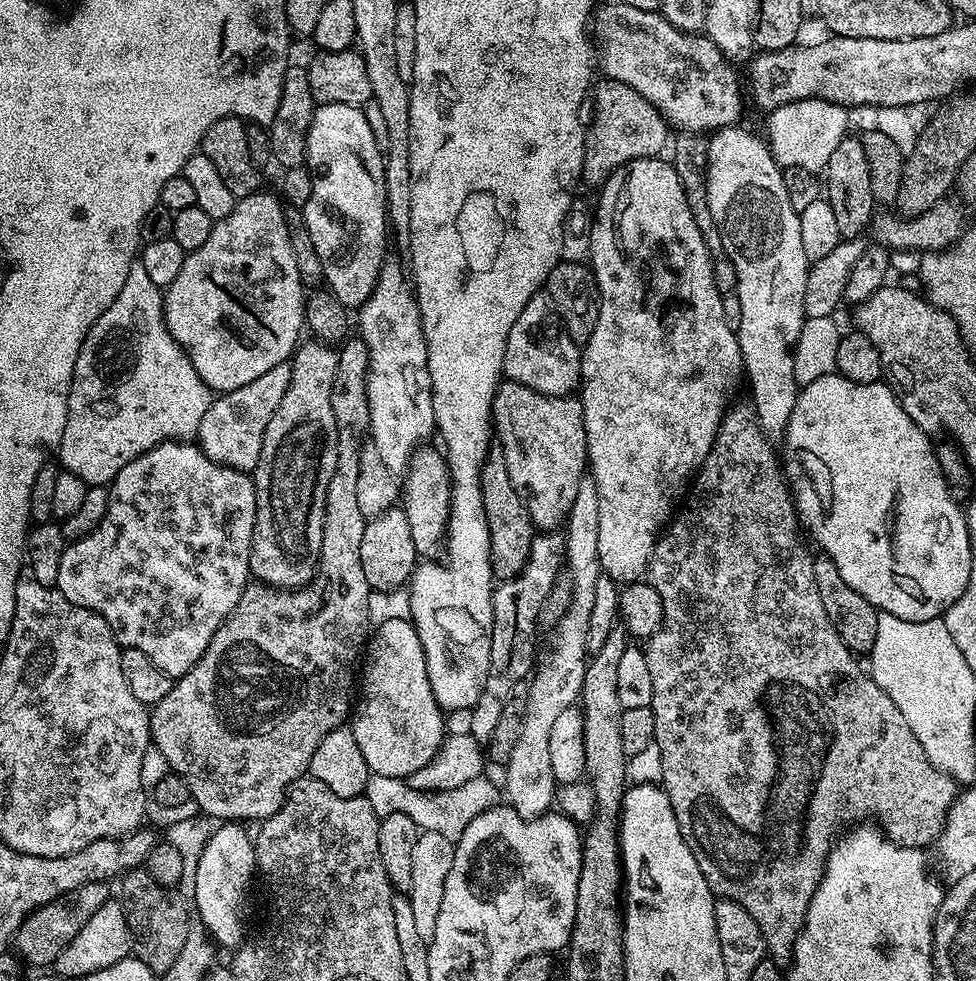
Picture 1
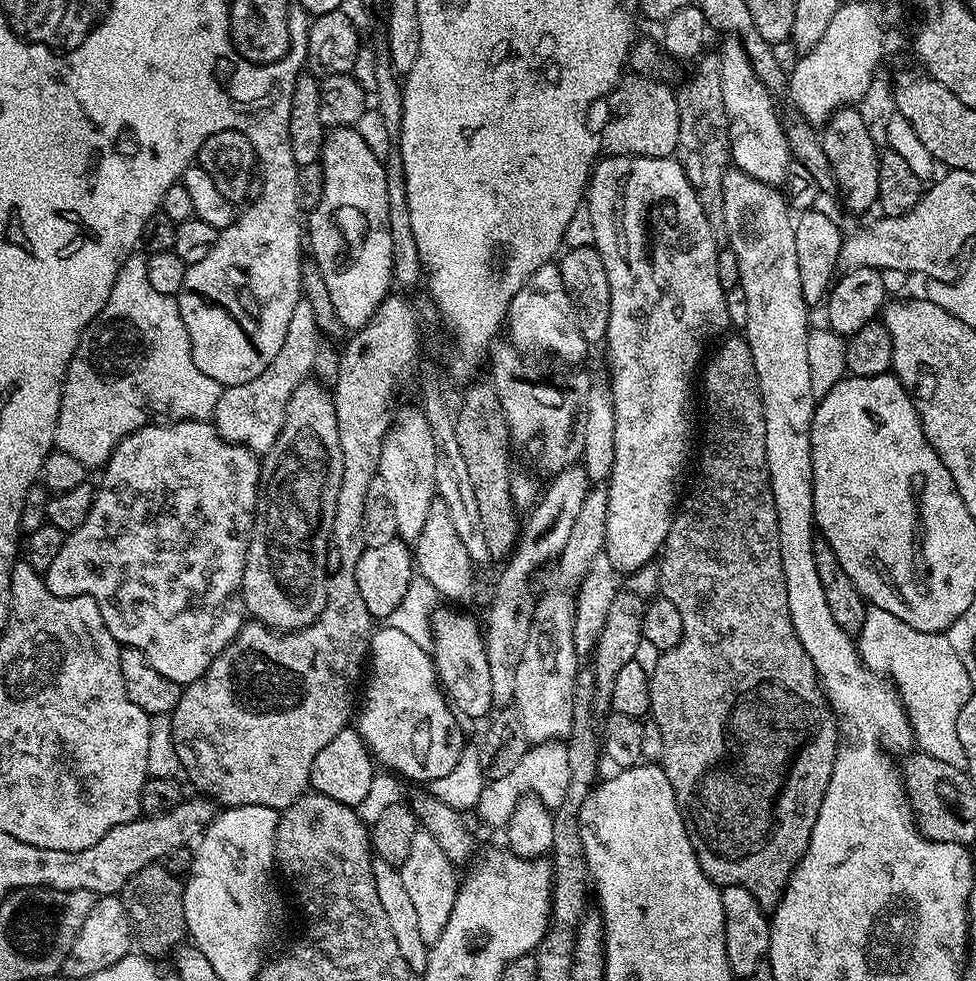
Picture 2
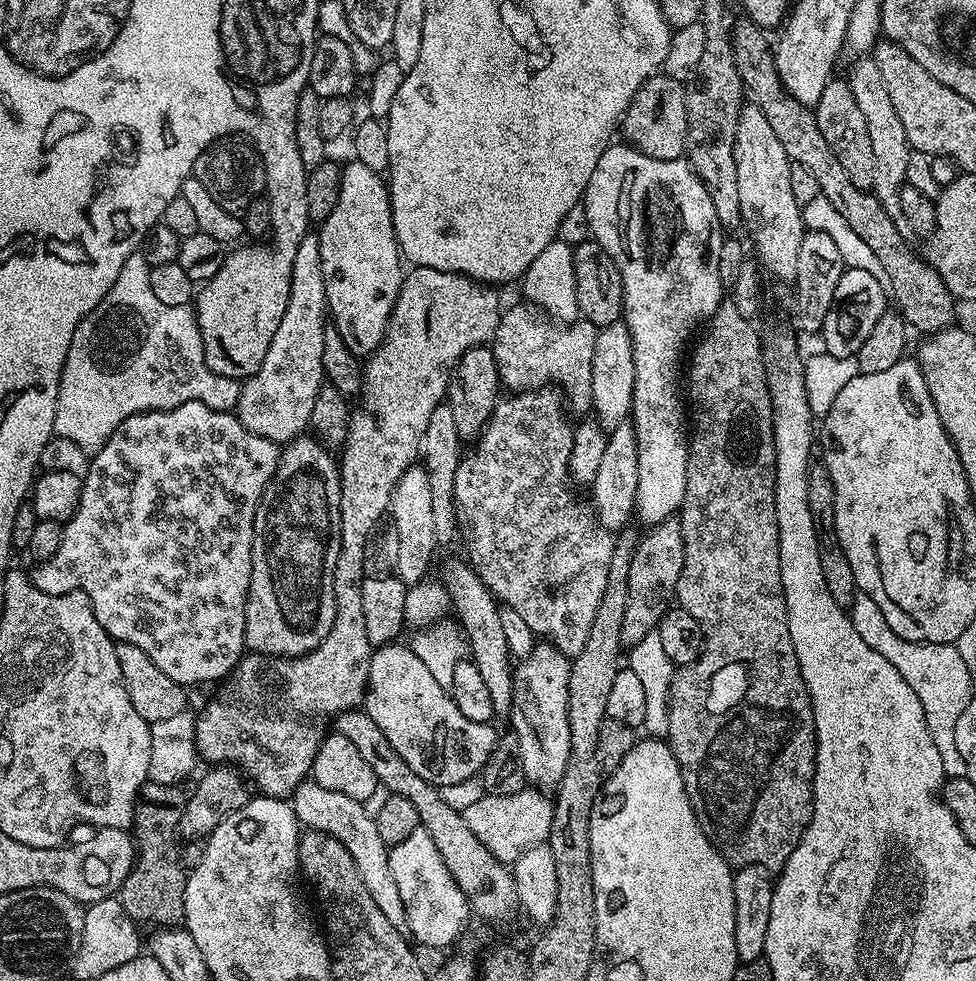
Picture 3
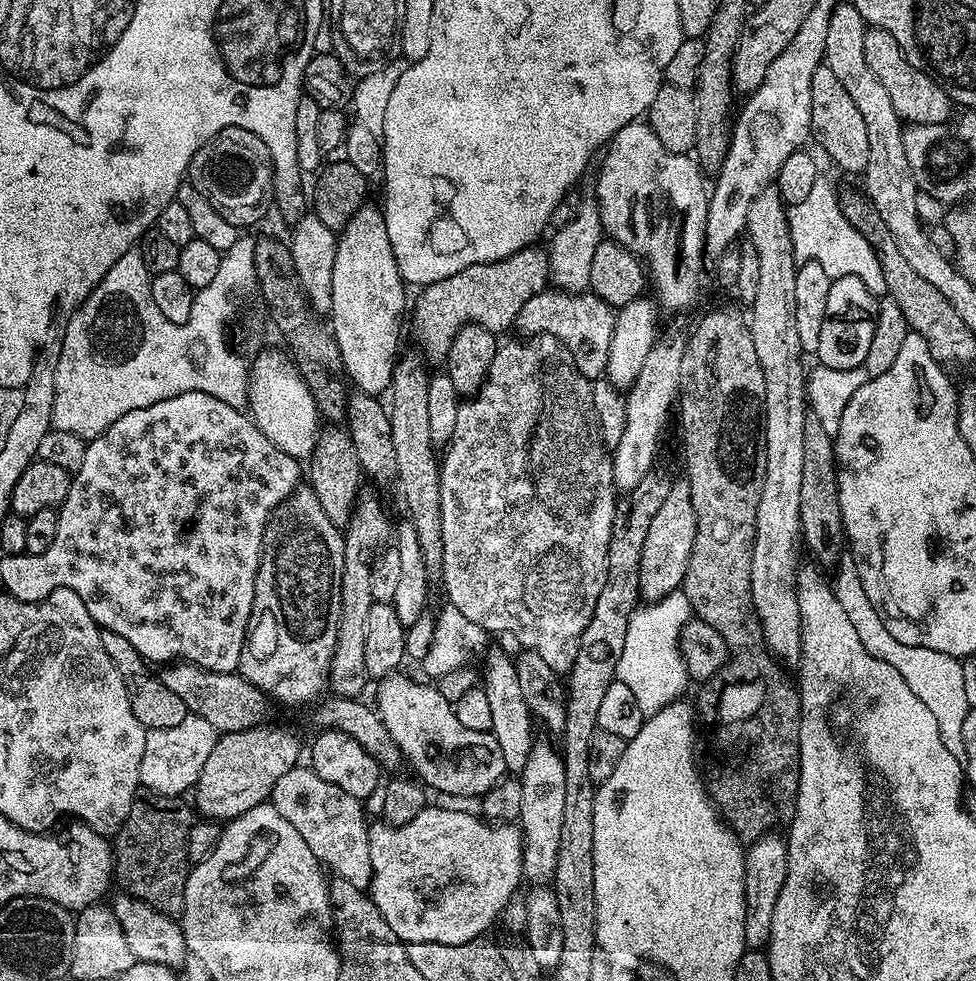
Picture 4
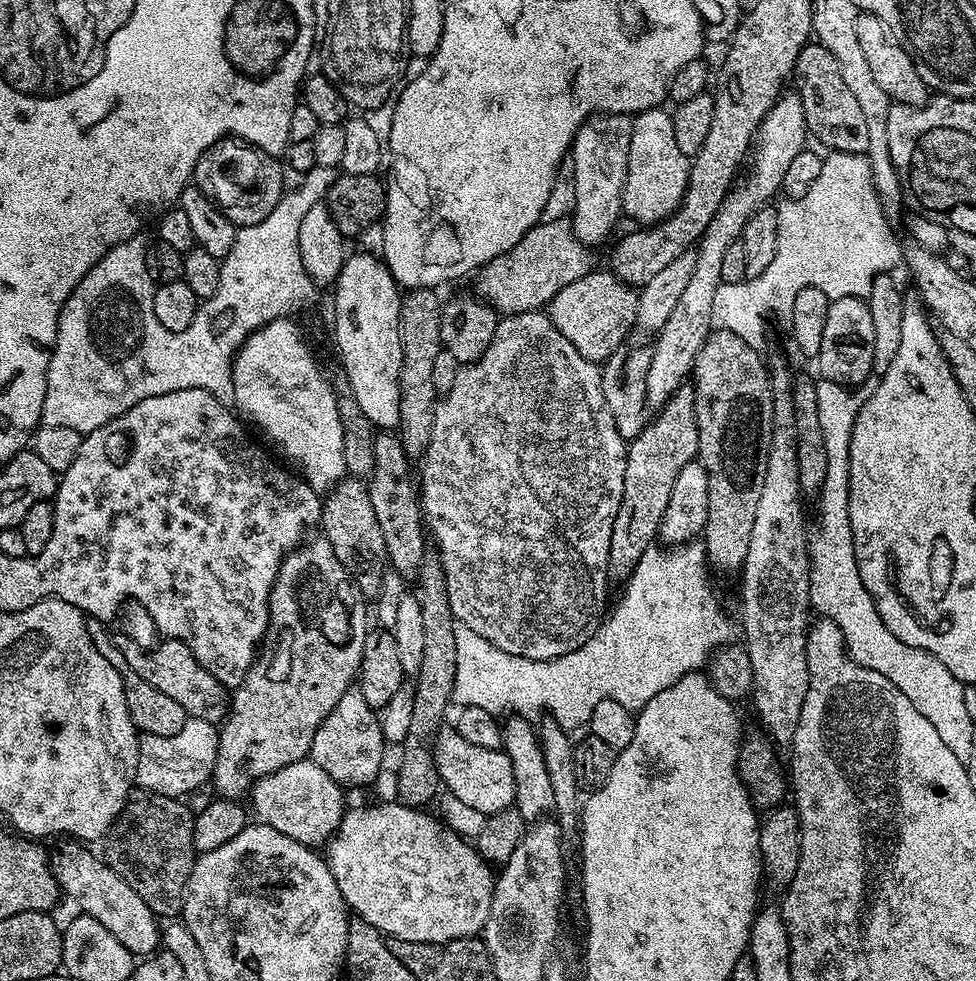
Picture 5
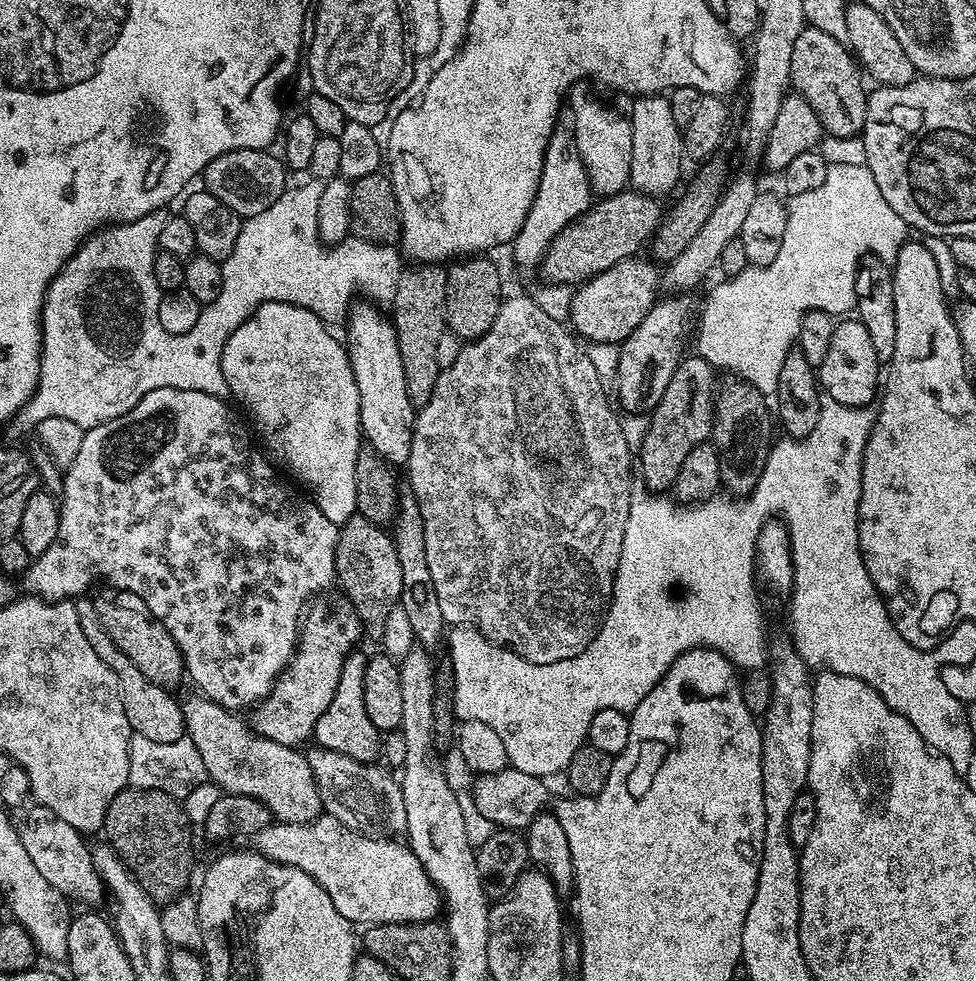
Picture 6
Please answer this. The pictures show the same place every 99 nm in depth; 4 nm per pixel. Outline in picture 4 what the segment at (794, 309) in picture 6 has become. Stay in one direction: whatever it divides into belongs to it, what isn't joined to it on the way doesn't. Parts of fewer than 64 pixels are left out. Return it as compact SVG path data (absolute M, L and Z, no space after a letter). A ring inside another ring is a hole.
M820 175L810 190L810 195L788 208L788 225L797 261L813 260L826 270L830 277L857 276L866 282L868 289L878 298L885 295L882 266L870 242L842 214L838 203L838 191L827 180L827 175Z

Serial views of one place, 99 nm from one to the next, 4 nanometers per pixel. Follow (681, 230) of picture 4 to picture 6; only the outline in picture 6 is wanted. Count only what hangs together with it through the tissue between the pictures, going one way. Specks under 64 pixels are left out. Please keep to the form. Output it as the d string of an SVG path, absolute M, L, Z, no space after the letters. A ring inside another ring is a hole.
M667 95L641 96L630 104L634 130L634 154L630 158L630 184L646 196L664 198L680 180L682 161L682 130L674 122Z

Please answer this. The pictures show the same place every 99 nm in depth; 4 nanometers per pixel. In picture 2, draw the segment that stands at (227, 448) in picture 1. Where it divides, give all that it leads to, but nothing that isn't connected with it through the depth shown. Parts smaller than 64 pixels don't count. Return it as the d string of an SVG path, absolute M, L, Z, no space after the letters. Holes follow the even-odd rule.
M301 298L298 306L294 306L290 326L286 326L286 342L282 342L282 350L274 354L274 362L270 362L258 378L225 387L221 391L214 417L221 438L257 454L268 452L282 430L286 408L294 390L298 390L300 383L313 375L314 354L321 338L322 333L314 322L314 310L310 310L308 303Z

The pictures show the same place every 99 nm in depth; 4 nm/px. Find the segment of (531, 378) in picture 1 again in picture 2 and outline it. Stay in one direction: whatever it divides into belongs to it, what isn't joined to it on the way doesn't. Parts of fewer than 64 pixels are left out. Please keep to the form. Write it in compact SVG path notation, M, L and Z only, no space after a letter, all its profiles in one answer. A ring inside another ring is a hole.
M559 263L538 266L538 270L530 274L522 290L514 294L506 321L506 336L515 346L517 353L545 352L548 356L557 356L558 359L572 364L568 366L579 365L576 363L590 352L586 338L582 338L582 330L578 330L576 310L562 282Z

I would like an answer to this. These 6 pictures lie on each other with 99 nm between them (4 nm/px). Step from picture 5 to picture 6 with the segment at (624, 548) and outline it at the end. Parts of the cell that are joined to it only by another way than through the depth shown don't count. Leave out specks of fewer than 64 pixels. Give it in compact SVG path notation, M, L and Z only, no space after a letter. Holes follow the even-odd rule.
M698 354L685 355L674 370L674 378L662 393L662 402L648 416L648 429L638 449L638 476L644 479L643 487L653 494L664 494L675 485L678 470L682 470L682 462L694 450L694 446L705 443L712 435L712 418L714 415L714 401L718 391L716 384L717 369L710 362L706 362Z

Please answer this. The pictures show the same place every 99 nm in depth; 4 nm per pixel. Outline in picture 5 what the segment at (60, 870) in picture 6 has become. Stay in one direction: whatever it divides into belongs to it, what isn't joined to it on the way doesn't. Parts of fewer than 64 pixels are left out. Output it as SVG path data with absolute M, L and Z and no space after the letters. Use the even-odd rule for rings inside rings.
M64 842L60 849L54 852L54 871L56 880L60 883L61 893L69 896L77 904L79 911L90 918L98 918L126 950L130 950L133 957L147 958L157 951L162 944L162 924L152 913L150 906L130 890L118 874L108 865L107 860L91 852L91 847L80 842Z

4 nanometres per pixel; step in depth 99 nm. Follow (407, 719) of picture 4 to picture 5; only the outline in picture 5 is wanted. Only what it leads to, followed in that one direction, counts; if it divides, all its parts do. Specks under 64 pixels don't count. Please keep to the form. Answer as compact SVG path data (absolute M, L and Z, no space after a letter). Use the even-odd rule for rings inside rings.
M452 726L441 727L430 747L441 785L466 806L490 817L515 805L514 766L510 766L510 758L503 750L474 746L474 742L466 742L466 738Z

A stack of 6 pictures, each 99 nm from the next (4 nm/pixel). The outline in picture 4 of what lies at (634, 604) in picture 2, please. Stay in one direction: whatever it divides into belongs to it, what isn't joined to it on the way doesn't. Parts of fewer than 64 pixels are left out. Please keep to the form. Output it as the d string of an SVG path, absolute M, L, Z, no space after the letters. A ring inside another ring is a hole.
M684 478L673 479L670 494L666 494L658 514L654 514L654 519L650 521L650 531L646 533L646 542L642 545L640 594L645 601L660 600L683 585L697 534L698 518L694 514L694 501L690 498L688 481Z

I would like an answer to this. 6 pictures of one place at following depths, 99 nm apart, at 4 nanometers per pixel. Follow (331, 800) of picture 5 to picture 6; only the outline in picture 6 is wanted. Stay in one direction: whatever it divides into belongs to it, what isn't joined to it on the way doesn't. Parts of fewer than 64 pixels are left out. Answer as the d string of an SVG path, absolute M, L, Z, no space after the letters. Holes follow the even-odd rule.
M193 694L193 696L188 696L186 698L183 697L182 707L184 710L184 726L186 729L187 739L194 742L194 746L198 750L198 754L202 756L202 762L208 771L208 780L219 786L221 793L230 796L249 796L258 802L262 802L268 809L270 809L273 817L275 817L275 819L281 824L308 824L310 821L317 819L317 817L321 815L322 805L320 802L320 791L318 790L316 779L310 770L307 757L303 751L300 752L300 750L297 750L296 748L287 748L278 742L267 740L265 736L256 735L256 733L252 731L251 727L249 727L245 721L243 724L243 722L239 720L241 717L237 715L237 713L229 712L228 709L218 706L213 700L207 699L199 694Z

